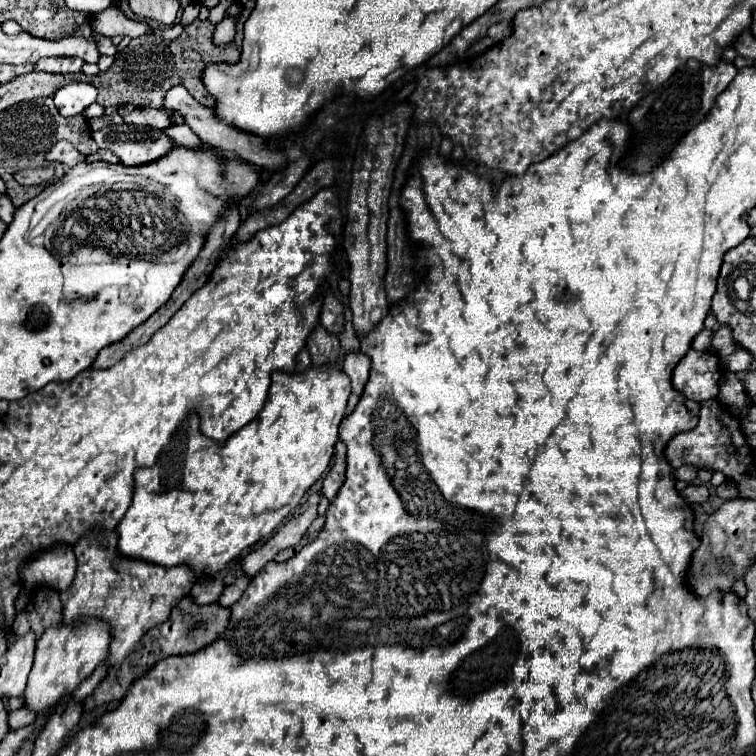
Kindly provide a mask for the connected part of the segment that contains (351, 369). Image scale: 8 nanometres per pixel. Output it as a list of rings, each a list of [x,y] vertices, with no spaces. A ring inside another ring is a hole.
[[[346,355],[344,357],[344,371],[352,381],[352,393],[350,393],[348,407],[346,407],[348,409],[346,415],[350,415],[356,409],[356,405],[358,405],[362,393],[364,393],[364,387],[368,383],[370,359],[366,355]]]

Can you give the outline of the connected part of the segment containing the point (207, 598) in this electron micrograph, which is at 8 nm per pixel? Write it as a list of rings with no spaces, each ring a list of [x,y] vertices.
[[[210,579],[204,583],[196,583],[192,587],[192,595],[194,595],[196,603],[200,603],[200,605],[214,603],[222,591],[224,591],[224,581],[220,581],[220,579]]]

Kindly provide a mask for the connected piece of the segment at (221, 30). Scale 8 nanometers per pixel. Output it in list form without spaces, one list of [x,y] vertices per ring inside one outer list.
[[[224,17],[224,21],[220,21],[218,25],[216,25],[216,43],[220,43],[220,45],[224,45],[226,41],[230,43],[232,39],[234,39],[234,33],[236,33],[236,17]]]

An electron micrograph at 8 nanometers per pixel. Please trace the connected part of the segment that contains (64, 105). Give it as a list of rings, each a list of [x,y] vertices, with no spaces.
[[[70,83],[66,87],[60,87],[54,93],[54,105],[64,117],[72,117],[82,113],[90,103],[96,101],[98,89],[88,83]]]

